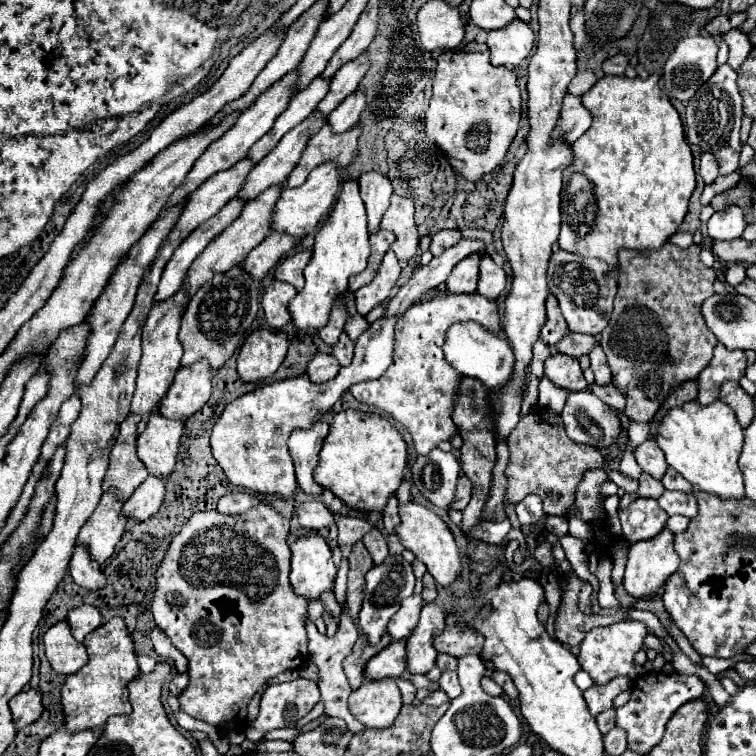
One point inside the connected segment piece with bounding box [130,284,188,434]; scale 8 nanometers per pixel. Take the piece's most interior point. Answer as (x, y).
(161, 350)

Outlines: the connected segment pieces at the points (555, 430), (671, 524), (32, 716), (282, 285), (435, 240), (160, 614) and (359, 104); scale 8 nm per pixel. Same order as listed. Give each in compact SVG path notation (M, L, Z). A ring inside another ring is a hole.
M532 408L520 418L518 426L508 436L510 460L506 468L508 488L504 504L518 504L528 494L538 494L544 502L545 515L564 516L574 504L576 484L582 480L584 472L604 468L606 458L600 450L574 444L560 424L560 414L550 408Z
M670 516L670 518L668 518L668 528L670 528L674 534L686 532L688 524L690 524L690 518L686 518L686 516Z
M32 688L22 690L20 694L16 694L10 700L10 710L12 710L12 720L14 720L16 730L32 724L42 714L42 696L40 696L40 692L32 690Z
M274 280L264 296L262 296L262 308L266 314L266 320L272 328L280 330L290 322L290 312L288 312L288 302L296 296L296 288L288 282Z
M440 230L440 232L436 232L432 236L432 242L430 242L432 256L440 256L446 248L454 246L460 238L462 238L462 234L458 230Z
M264 502L238 516L226 516L218 510L194 512L186 526L172 538L164 560L156 570L156 590L150 604L154 622L188 658L190 682L178 696L180 708L220 732L244 726L248 702L256 690L270 678L286 670L296 670L308 660L308 638L304 628L308 602L296 596L288 582L288 526L288 518Z
M356 90L354 94L350 94L350 96L332 112L332 116L328 116L328 124L332 126L332 132L340 134L340 132L344 132L344 130L354 128L356 122L358 122L360 112L364 110L364 106L366 106L364 92Z

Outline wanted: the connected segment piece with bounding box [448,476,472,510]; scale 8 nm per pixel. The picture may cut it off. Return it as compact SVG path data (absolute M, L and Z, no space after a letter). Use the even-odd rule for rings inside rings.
M460 476L456 486L456 500L448 506L448 510L462 510L470 502L470 490L472 490L472 482L466 476Z

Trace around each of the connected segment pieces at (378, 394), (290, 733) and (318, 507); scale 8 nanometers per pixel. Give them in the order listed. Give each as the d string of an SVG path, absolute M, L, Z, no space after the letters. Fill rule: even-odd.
M442 294L438 298L412 304L394 328L392 366L378 380L360 382L350 388L352 396L368 406L376 406L398 420L410 434L420 456L428 456L438 442L458 434L452 422L452 406L460 386L460 374L444 360L442 344L448 326L462 320L474 320L490 332L500 332L498 308L480 294Z
M284 728L284 730L272 730L272 732L266 732L264 738L266 740L286 740L286 742L294 742L294 738L298 736L298 728Z
M312 500L298 506L298 522L308 530L318 530L334 524L334 514L320 500Z

